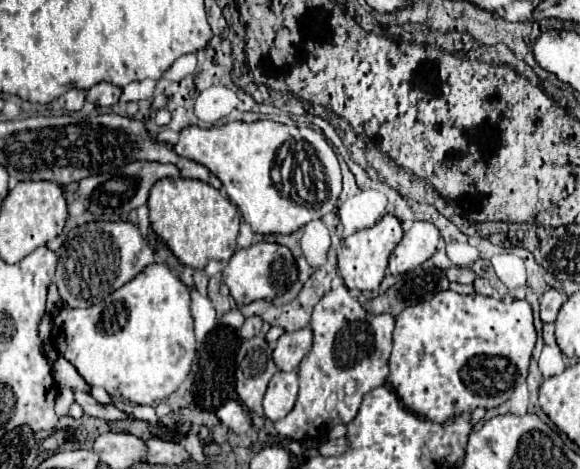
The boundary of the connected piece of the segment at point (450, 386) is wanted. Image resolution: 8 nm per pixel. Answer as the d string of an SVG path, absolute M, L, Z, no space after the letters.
M440 292L436 294L432 300L428 302L420 302L416 306L410 306L410 308L404 308L398 316L396 316L396 330L394 330L394 348L392 348L392 356L390 356L390 376L388 376L388 382L392 386L392 390L396 392L396 396L400 398L400 402L414 414L418 416L424 416L426 420L432 420L432 422L438 422L438 424L446 424L448 420L460 416L460 414L468 414L472 412L474 408L496 408L500 406L502 402L506 402L512 394L512 390L522 384L526 380L526 374L528 374L528 364L530 364L530 358L532 358L532 350L534 350L534 344L536 344L536 330L534 330L534 324L532 324L532 308L528 306L528 302L524 300L496 300L492 296L480 296L480 294L470 294L470 296L462 296L462 294L456 294L456 292Z

